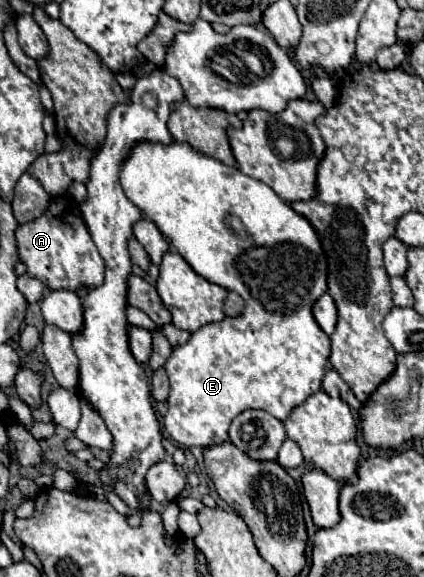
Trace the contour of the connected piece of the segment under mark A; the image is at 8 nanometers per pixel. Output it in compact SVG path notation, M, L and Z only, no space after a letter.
M54 197L40 219L20 225L16 243L20 259L28 267L26 273L38 277L50 289L76 291L80 285L100 285L104 279L104 261L80 217L78 203L70 197Z

